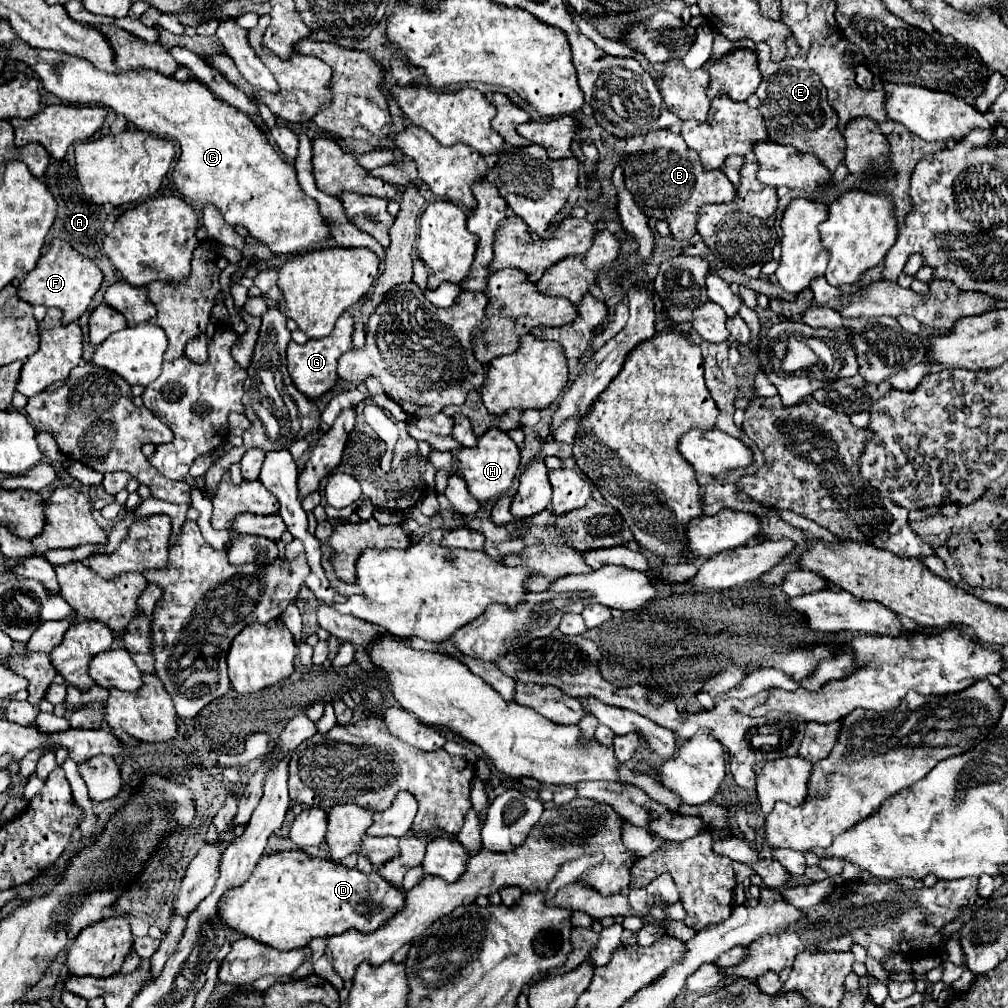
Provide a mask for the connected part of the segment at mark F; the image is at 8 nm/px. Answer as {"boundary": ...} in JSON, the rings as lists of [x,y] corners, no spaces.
{"boundary":[[[53,240],[49,248],[45,250],[45,254],[39,258],[37,266],[19,284],[19,296],[25,298],[29,304],[43,304],[47,308],[51,306],[59,308],[63,312],[61,322],[71,324],[87,312],[101,282],[103,282],[103,274],[91,258],[85,258],[83,254],[79,254],[65,240]]]}

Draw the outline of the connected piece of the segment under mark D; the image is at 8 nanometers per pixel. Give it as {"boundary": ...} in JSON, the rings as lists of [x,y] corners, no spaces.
{"boundary":[[[285,850],[263,856],[249,880],[223,894],[219,912],[231,928],[245,936],[277,950],[295,950],[311,938],[341,934],[349,928],[375,932],[403,906],[405,890],[381,878],[377,870],[365,874],[327,858],[311,858],[303,850]]]}

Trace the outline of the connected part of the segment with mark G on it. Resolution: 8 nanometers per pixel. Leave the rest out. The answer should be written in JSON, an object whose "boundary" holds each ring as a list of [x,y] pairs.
{"boundary":[[[345,312],[337,320],[333,332],[327,338],[307,340],[303,346],[299,346],[295,342],[291,342],[287,346],[287,370],[289,370],[291,380],[293,380],[293,384],[297,386],[299,392],[303,392],[307,398],[315,400],[315,398],[323,396],[325,392],[329,392],[337,384],[337,380],[339,380],[339,376],[337,376],[337,358],[343,352],[353,348],[351,334],[353,334],[353,318],[351,318],[349,312]]]}

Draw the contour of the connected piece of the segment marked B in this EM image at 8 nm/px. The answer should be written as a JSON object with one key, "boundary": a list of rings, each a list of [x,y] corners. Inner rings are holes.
{"boundary":[[[655,130],[645,136],[639,152],[625,158],[625,184],[635,196],[643,214],[653,220],[665,220],[677,242],[689,242],[697,234],[699,208],[705,204],[727,204],[737,200],[737,190],[725,172],[705,172],[699,154],[685,146],[681,134],[671,130]]]}

